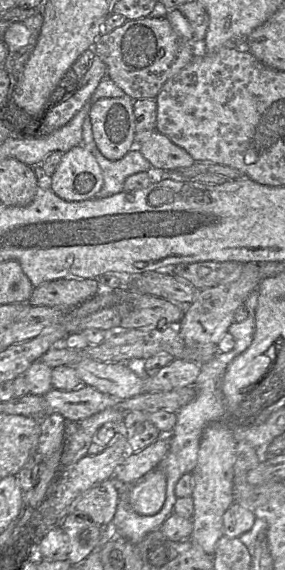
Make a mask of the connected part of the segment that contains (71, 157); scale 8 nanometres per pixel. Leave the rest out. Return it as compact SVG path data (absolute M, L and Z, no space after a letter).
M78 145L63 154L51 182L51 190L60 198L83 201L94 198L101 190L103 174L94 155L84 145Z

